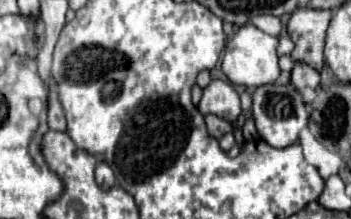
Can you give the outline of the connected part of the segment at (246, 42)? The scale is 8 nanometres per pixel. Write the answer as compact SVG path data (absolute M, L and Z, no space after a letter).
M244 24L236 28L236 32L228 38L224 58L222 58L222 72L228 76L232 84L244 88L258 88L264 84L272 84L280 74L276 46L278 46L276 36L270 36L252 24Z

